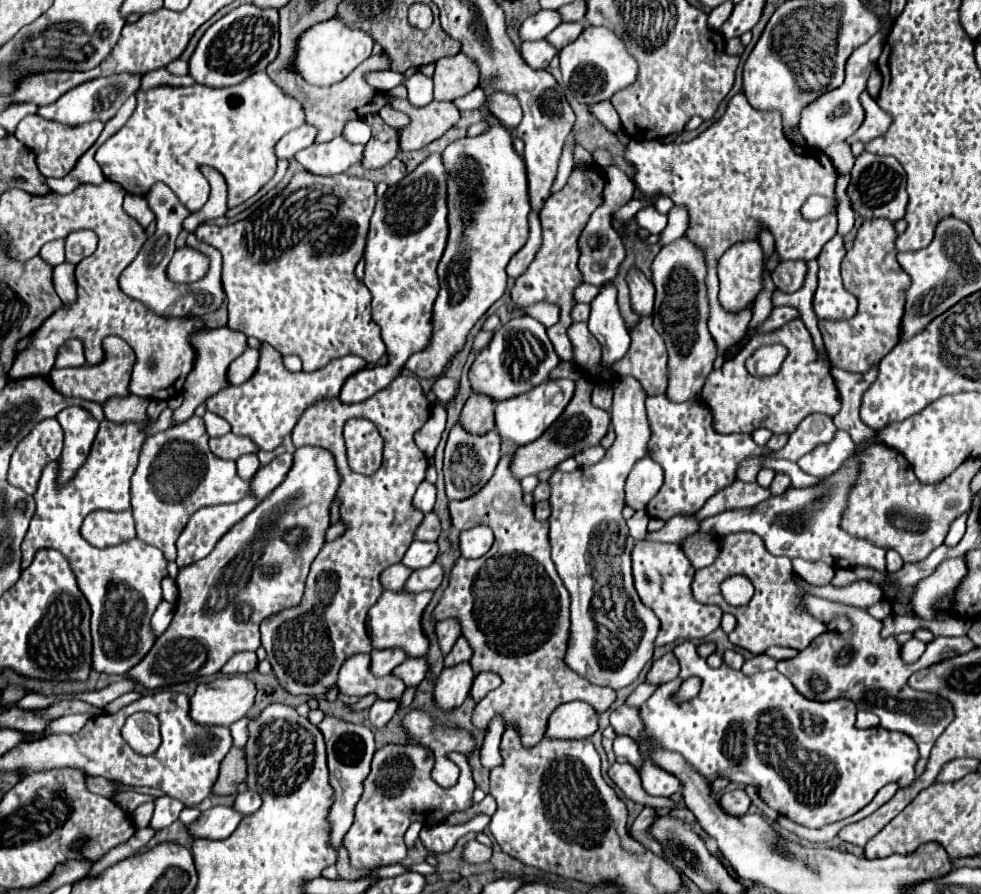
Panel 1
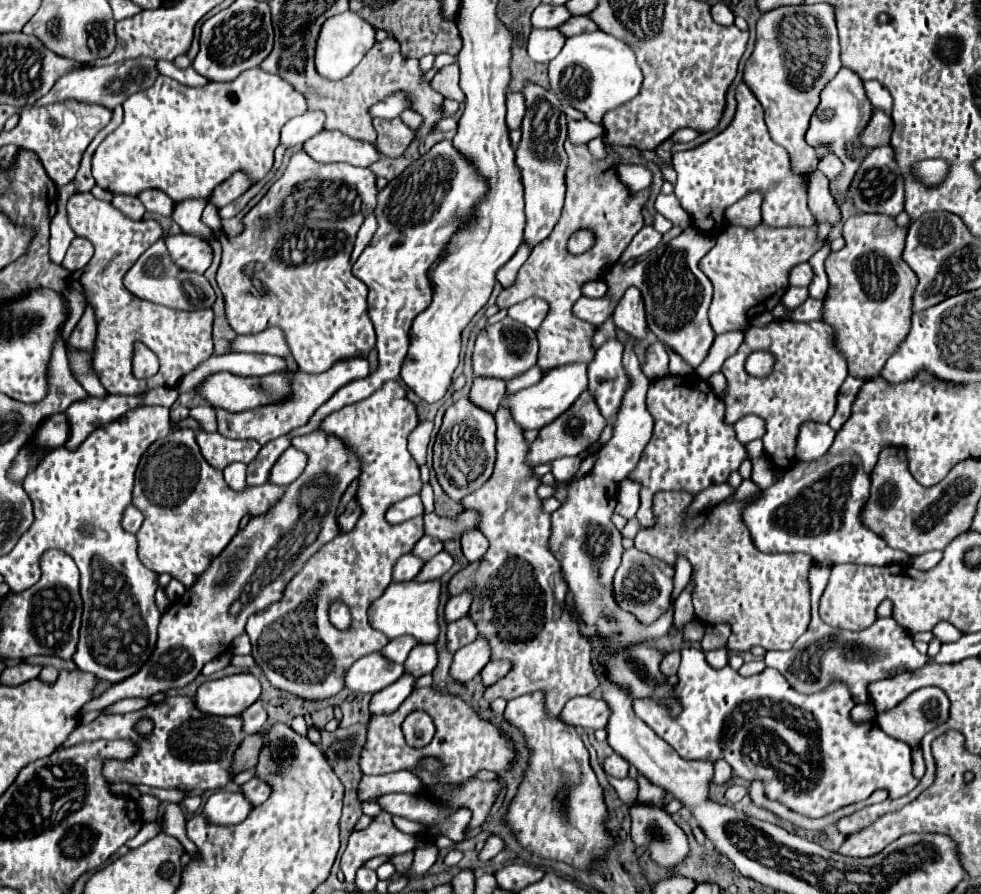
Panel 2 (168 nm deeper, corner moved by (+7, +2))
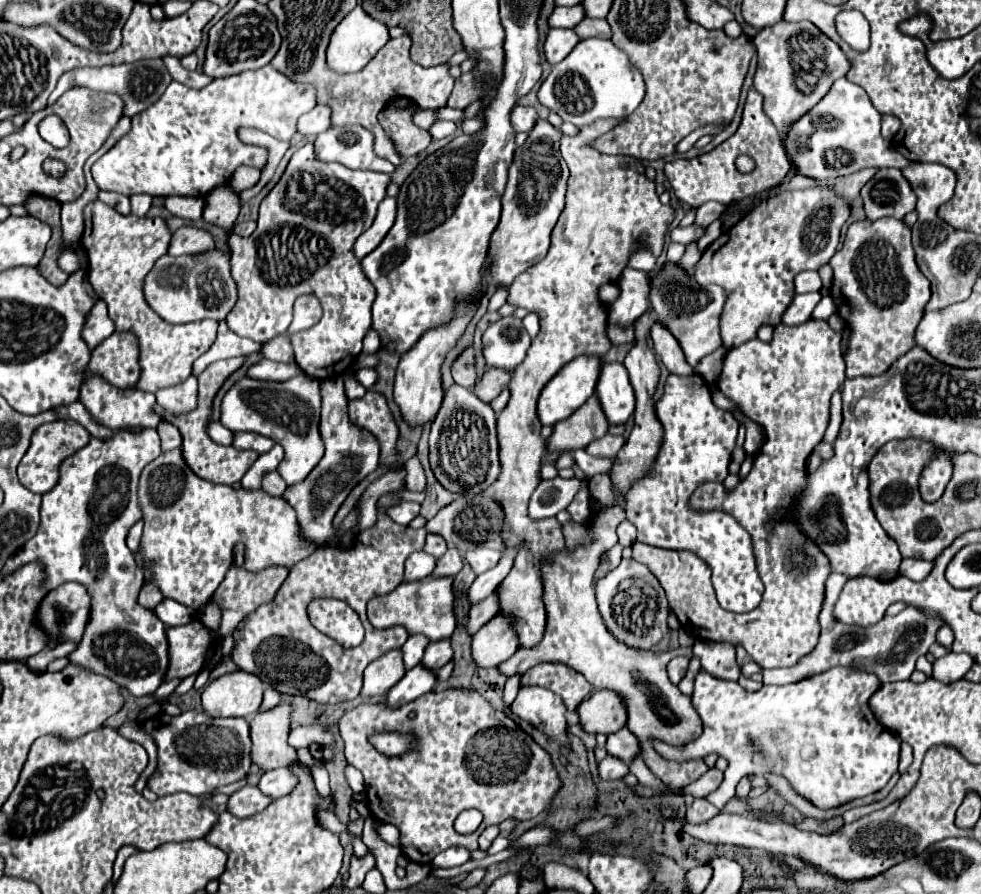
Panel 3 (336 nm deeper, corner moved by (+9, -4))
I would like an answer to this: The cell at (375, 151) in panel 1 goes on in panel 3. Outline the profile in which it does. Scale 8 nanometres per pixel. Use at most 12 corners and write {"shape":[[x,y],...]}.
{"shape":[[385,107],[379,123],[397,151],[411,157],[427,149],[431,133],[413,123],[407,107]]}

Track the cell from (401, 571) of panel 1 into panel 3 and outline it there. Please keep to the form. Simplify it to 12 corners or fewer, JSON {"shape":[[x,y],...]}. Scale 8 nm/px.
{"shape":[[425,551],[409,555],[405,581],[433,573],[437,559]]}

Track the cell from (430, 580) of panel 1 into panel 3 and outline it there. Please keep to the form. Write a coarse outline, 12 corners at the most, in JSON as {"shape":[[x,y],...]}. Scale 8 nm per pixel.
{"shape":[[457,549],[437,559],[433,577],[453,577],[463,567]]}

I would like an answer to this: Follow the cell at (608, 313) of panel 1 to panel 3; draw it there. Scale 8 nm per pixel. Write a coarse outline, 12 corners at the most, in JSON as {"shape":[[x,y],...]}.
{"shape":[[603,363],[597,397],[611,423],[627,423],[635,393],[627,369]]}

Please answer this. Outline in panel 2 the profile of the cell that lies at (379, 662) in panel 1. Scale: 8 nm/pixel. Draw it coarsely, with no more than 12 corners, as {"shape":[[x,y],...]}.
{"shape":[[409,635],[391,639],[381,653],[403,663],[417,641]]}

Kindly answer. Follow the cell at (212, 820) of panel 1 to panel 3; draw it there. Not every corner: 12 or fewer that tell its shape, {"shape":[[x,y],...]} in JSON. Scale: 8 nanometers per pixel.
{"shape":[[245,785],[229,797],[227,809],[245,819],[261,813],[271,799],[257,785]]}

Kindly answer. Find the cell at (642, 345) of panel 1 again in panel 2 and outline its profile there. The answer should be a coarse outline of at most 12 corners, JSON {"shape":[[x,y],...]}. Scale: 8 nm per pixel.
{"shape":[[661,341],[649,345],[643,373],[649,381],[669,375],[669,355]]}

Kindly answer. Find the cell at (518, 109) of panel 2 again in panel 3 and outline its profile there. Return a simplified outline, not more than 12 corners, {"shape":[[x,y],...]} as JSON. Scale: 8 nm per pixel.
{"shape":[[517,105],[511,113],[515,131],[531,131],[537,123],[533,107]]}

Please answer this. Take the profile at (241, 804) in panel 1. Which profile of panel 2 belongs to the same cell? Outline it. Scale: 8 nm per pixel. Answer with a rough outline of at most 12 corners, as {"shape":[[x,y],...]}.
{"shape":[[259,779],[247,781],[241,791],[251,805],[267,801],[271,789]]}

